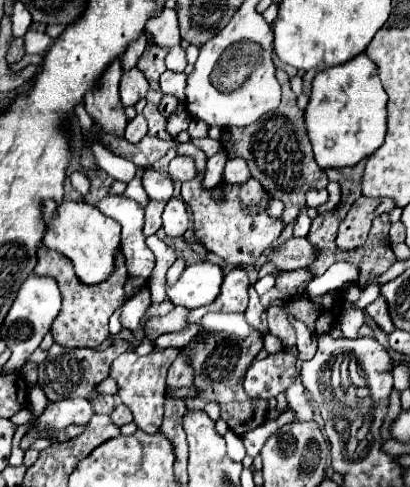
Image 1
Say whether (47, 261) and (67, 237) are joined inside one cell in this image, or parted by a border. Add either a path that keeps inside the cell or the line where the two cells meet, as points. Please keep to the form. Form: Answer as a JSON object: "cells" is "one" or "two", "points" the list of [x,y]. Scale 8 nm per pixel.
{"cells":"two","points":[[42,244],[54,252],[67,256],[74,265],[77,277],[86,284],[97,284],[102,280],[105,281],[113,273],[114,256],[121,248]]}

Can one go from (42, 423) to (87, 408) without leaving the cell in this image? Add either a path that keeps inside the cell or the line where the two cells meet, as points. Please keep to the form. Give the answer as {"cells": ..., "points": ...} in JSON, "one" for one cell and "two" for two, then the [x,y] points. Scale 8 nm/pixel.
{"cells":"one","points":[[60,419],[83,405]]}

